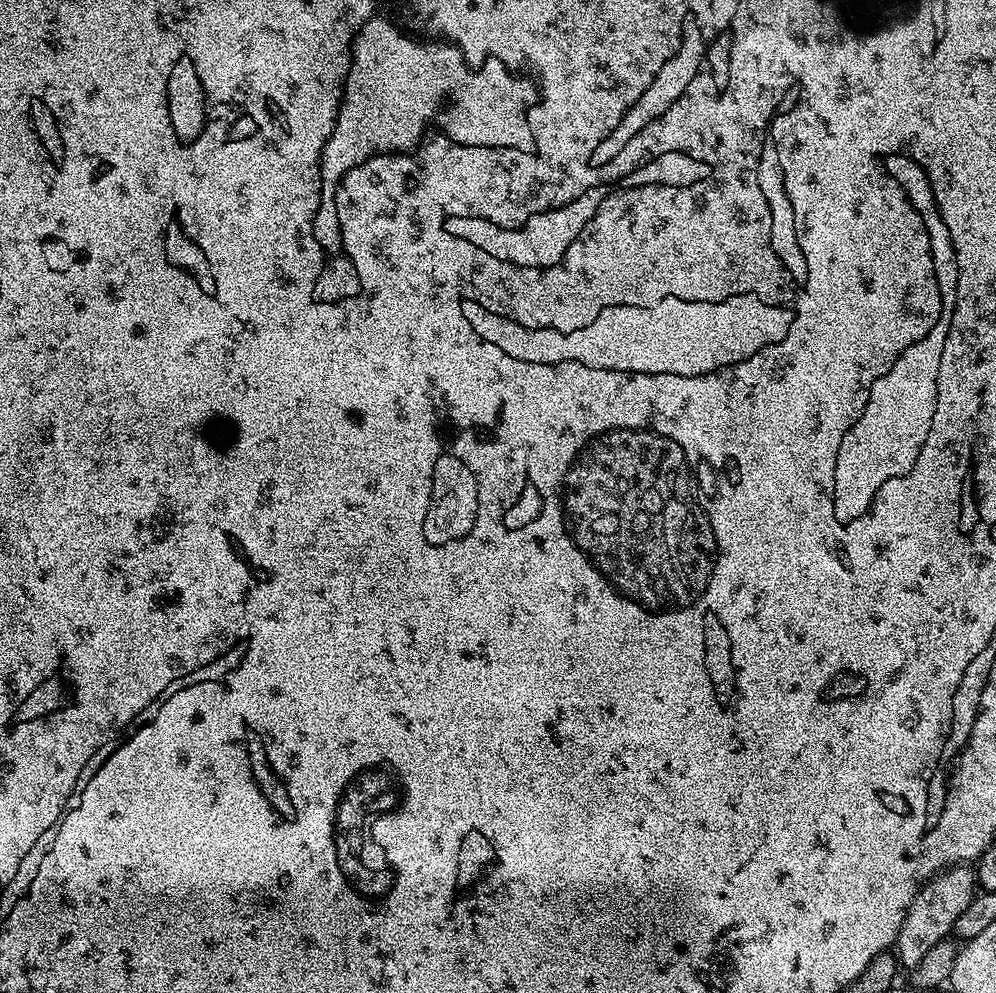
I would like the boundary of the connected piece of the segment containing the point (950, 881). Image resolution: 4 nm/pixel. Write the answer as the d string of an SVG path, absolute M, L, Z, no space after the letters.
M953 866L936 873L927 884L921 887L920 893L908 907L906 918L900 927L900 933L894 945L895 955L905 969L911 970L922 962L922 958L938 942L949 939L953 935L956 923L962 910L970 906L970 902L978 895L976 873L968 866Z

